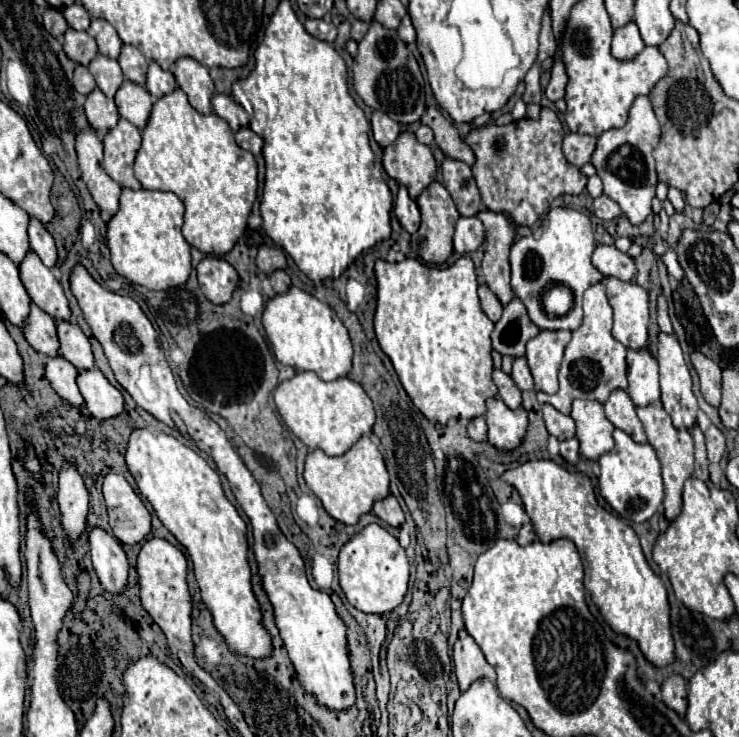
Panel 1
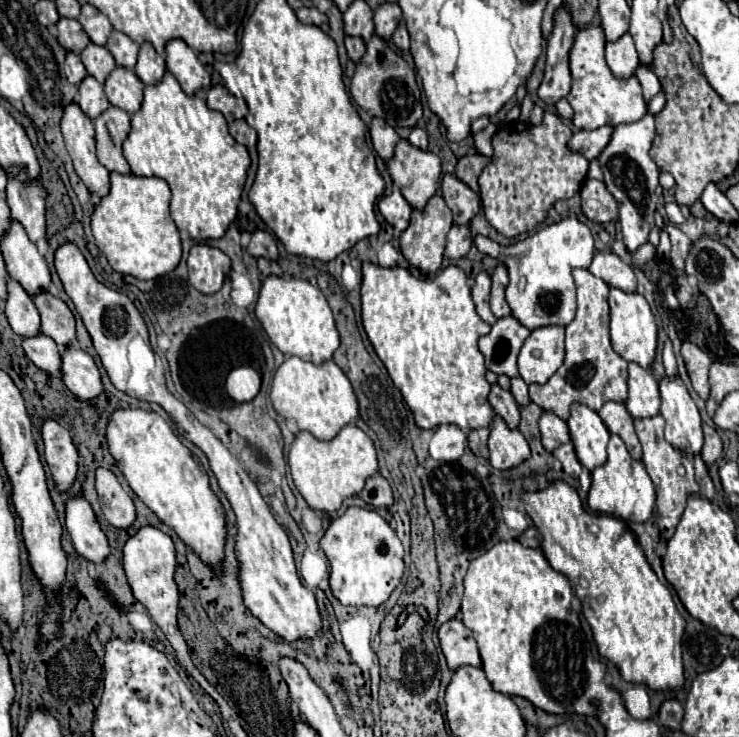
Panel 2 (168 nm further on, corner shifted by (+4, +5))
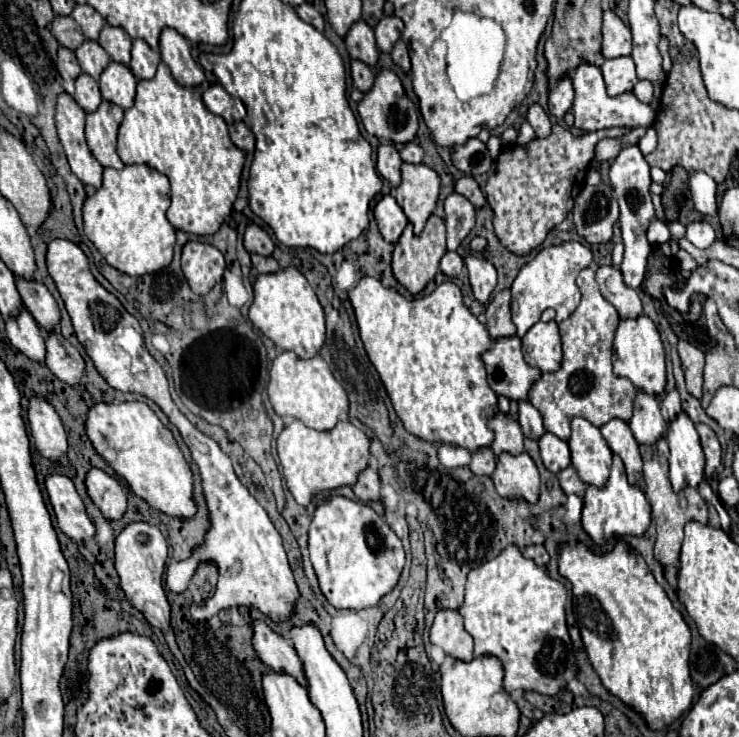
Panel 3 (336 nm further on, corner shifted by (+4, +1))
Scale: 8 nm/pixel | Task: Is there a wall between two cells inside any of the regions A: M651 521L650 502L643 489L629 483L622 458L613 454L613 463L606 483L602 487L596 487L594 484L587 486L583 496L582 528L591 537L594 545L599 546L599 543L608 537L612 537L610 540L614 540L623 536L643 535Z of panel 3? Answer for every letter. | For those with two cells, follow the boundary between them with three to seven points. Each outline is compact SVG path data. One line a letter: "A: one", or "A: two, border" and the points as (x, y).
A: one

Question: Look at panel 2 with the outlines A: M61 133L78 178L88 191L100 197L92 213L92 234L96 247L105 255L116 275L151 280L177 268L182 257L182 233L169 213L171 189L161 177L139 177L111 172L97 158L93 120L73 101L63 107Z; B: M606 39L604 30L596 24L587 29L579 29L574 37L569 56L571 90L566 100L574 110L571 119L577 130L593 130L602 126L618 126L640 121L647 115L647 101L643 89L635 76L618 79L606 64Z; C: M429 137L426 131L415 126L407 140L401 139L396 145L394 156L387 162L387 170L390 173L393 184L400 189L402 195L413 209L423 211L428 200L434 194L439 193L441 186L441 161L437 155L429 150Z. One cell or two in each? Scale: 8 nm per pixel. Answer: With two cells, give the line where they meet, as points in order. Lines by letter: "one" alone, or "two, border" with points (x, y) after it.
A: two, border (110, 171), (109, 190), (101, 198)
B: one
C: two, border (406, 140), (422, 150), (427, 150)

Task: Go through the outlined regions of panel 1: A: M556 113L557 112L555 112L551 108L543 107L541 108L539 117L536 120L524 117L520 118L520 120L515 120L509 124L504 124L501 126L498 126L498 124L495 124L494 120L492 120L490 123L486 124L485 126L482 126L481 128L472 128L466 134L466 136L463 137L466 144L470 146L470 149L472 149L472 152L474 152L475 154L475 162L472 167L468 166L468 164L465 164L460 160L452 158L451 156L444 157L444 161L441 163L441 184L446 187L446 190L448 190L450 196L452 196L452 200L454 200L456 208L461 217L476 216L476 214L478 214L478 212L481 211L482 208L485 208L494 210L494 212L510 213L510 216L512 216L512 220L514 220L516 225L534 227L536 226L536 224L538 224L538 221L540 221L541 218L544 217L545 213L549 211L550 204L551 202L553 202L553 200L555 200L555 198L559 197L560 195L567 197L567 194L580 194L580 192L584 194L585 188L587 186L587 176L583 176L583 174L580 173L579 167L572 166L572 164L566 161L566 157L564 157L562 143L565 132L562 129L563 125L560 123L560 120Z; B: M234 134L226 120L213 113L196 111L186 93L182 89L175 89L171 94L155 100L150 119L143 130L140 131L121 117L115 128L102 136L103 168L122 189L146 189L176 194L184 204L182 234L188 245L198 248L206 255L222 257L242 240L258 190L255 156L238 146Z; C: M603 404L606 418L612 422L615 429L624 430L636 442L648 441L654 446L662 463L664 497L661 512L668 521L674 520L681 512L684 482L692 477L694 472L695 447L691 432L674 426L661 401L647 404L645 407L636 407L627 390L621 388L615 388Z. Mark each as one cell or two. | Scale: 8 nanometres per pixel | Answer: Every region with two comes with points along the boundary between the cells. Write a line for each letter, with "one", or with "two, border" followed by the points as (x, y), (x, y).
A: two, border (471, 167), (477, 187), (482, 207)
B: two, border (141, 131), (141, 143), (133, 164), (133, 172), (141, 188)
C: two, border (637, 407), (635, 412), (642, 424), (647, 440)

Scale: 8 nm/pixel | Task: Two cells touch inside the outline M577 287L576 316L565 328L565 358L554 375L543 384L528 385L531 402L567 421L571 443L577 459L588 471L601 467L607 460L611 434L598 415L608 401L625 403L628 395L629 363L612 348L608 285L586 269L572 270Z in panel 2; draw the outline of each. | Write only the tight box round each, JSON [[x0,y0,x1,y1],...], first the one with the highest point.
[[528,269,629,421],[567,403,611,472]]

